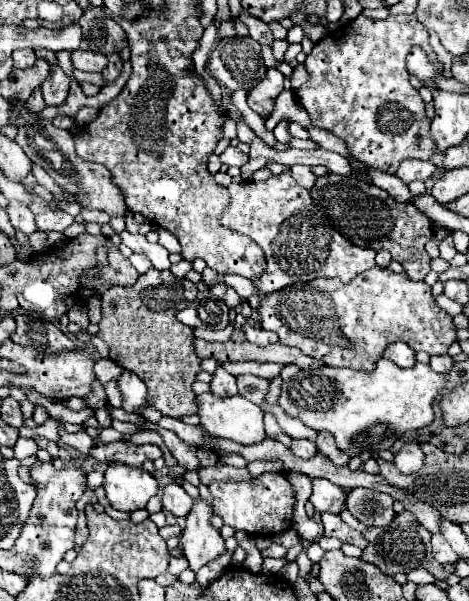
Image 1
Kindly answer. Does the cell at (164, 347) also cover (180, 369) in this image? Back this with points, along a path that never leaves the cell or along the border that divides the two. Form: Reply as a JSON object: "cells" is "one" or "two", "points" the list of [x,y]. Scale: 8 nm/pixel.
{"cells":"one","points":[[172,359]]}

